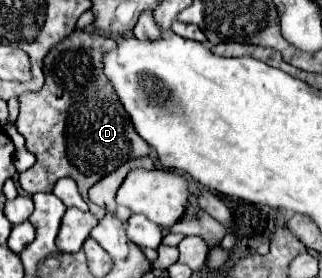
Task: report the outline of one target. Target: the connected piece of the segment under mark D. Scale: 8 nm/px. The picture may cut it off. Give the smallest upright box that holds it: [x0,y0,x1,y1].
[16,32,152,221]

